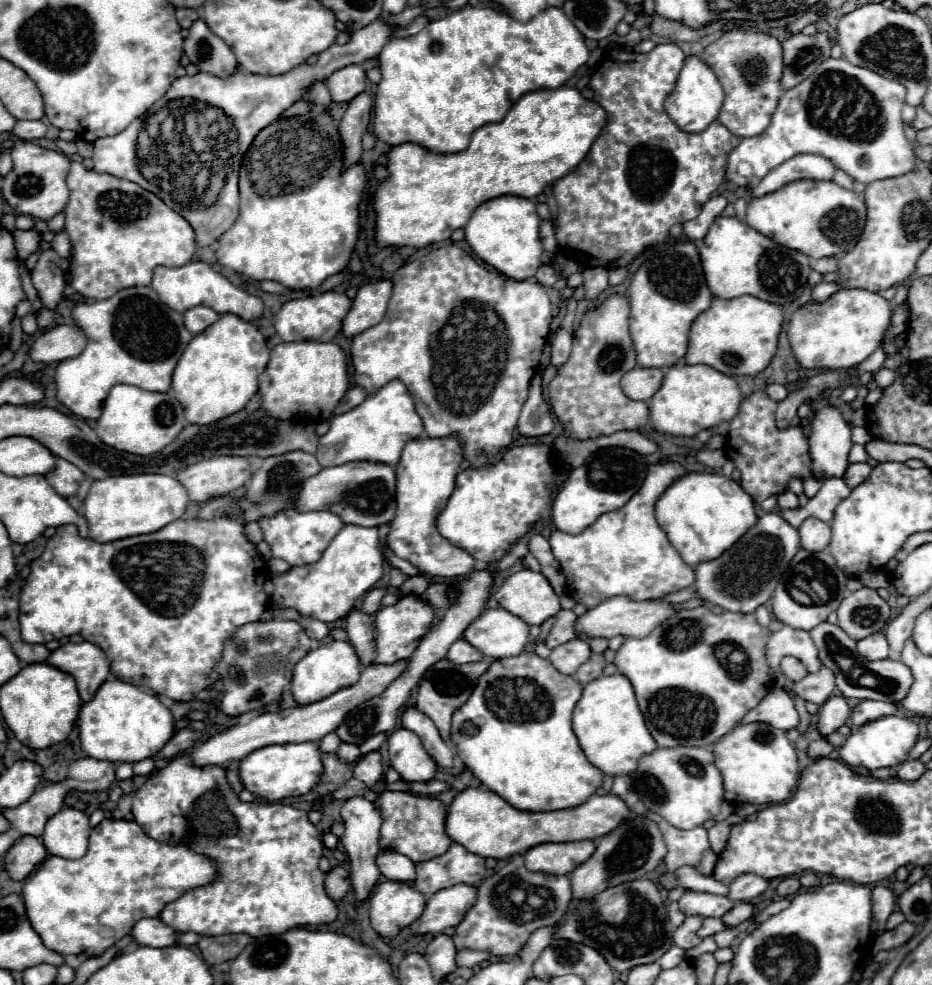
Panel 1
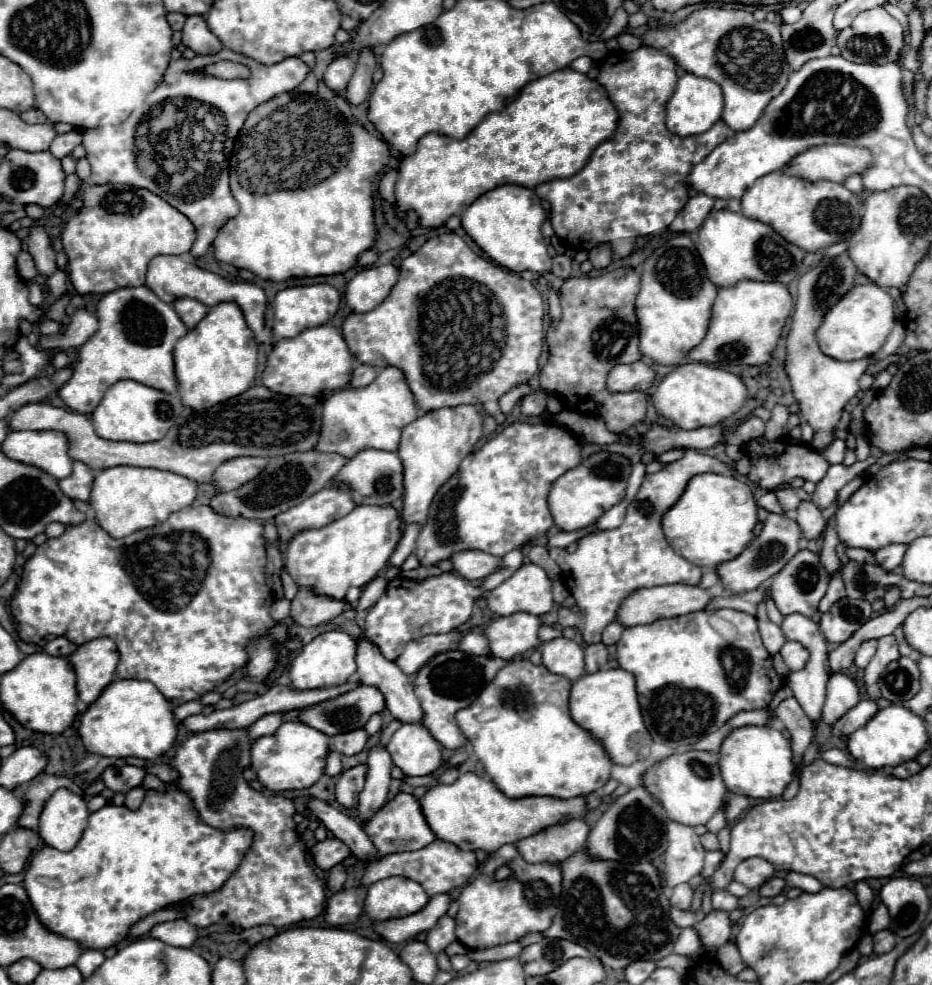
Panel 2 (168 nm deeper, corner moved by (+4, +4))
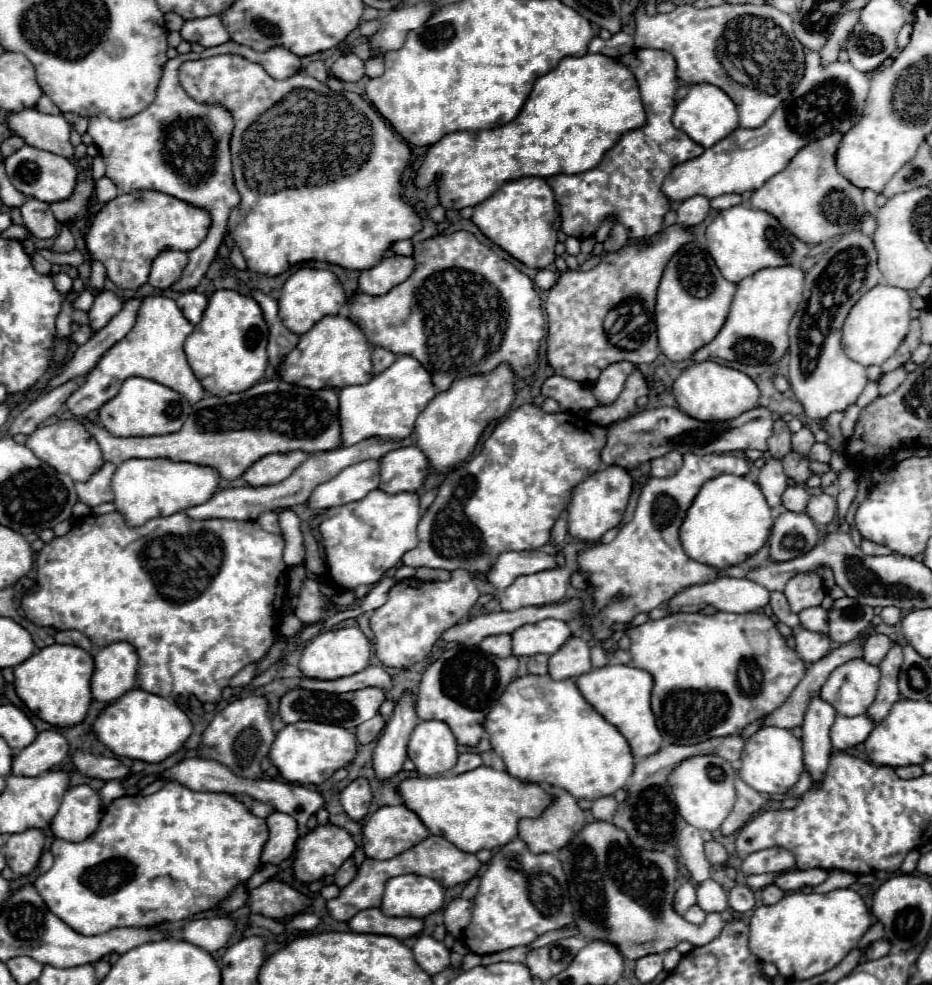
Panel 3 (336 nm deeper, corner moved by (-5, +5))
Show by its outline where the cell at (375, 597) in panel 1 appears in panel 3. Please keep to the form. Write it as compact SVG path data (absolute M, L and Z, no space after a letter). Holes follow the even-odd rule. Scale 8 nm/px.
M306 580L300 588L300 596L298 596L298 606L294 610L294 614L304 622L304 624L314 624L320 622L324 618L324 608L330 602L320 594L318 582L314 580Z

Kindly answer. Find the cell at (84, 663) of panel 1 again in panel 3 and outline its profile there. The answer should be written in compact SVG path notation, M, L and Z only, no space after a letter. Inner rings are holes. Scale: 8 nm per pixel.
M116 642L96 652L92 696L98 702L114 702L136 686L138 654L128 642Z

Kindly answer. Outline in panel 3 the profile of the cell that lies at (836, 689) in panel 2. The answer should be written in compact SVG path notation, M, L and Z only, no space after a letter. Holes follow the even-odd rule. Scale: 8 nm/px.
M864 658L850 660L830 674L820 690L820 698L842 716L860 716L874 702L880 670Z

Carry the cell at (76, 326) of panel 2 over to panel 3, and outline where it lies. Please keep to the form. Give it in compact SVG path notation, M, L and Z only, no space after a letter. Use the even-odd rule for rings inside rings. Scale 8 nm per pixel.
M102 290L94 298L94 304L88 312L90 314L90 328L92 330L104 328L122 310L122 306L124 306L124 302L112 290Z

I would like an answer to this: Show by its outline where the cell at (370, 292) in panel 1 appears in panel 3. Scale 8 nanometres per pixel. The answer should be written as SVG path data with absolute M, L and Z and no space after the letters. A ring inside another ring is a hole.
M390 254L374 268L362 270L358 286L364 294L382 296L392 290L396 284L404 282L414 272L414 258L412 256L398 256Z

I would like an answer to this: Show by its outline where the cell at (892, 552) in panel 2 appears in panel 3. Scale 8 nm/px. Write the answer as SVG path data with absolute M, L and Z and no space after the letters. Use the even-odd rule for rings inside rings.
M862 540L860 550L862 550L864 554L868 554L868 556L886 556L886 554L892 554L890 548L880 546L880 544L874 544L874 542L870 542L870 540Z

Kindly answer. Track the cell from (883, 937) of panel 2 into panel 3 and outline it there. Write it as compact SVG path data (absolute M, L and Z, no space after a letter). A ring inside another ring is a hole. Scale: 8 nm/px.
M876 940L876 942L872 942L870 946L868 946L868 950L866 950L866 958L868 960L878 960L878 958L882 958L882 956L886 956L890 952L890 942L888 940Z

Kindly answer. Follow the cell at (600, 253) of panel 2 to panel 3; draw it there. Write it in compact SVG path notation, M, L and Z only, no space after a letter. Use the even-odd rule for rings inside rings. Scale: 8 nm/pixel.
M616 222L616 224L612 226L612 230L610 230L608 238L604 240L604 248L606 248L608 252L614 252L614 250L620 250L626 242L628 242L626 228L624 228L622 224L618 224L618 222Z

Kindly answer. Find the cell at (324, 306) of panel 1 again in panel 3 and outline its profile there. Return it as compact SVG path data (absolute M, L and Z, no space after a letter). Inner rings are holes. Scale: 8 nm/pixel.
M298 268L290 278L284 282L280 290L280 320L282 324L294 334L306 334L318 320L330 314L338 314L342 304L346 302L344 288L334 272L330 270L316 270L316 268Z

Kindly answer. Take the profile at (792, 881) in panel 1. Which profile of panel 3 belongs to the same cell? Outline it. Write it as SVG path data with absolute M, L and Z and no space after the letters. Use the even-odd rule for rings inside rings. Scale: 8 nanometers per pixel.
M770 884L770 886L766 886L766 888L762 890L762 902L764 902L764 904L774 904L774 902L778 902L782 896L784 896L784 892L782 892L778 886L774 886L774 884Z

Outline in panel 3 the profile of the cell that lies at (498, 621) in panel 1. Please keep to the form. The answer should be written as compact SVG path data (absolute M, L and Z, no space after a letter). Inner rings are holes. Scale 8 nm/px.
M546 618L536 624L520 626L512 634L512 652L514 656L536 656L536 654L554 654L558 652L570 638L572 632L566 622Z

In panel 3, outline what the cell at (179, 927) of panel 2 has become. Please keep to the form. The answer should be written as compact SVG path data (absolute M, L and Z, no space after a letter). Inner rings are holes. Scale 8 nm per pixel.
M222 914L214 918L200 918L188 922L182 928L182 938L194 946L204 948L206 952L214 952L228 944L234 930L236 930L236 922L230 916Z

